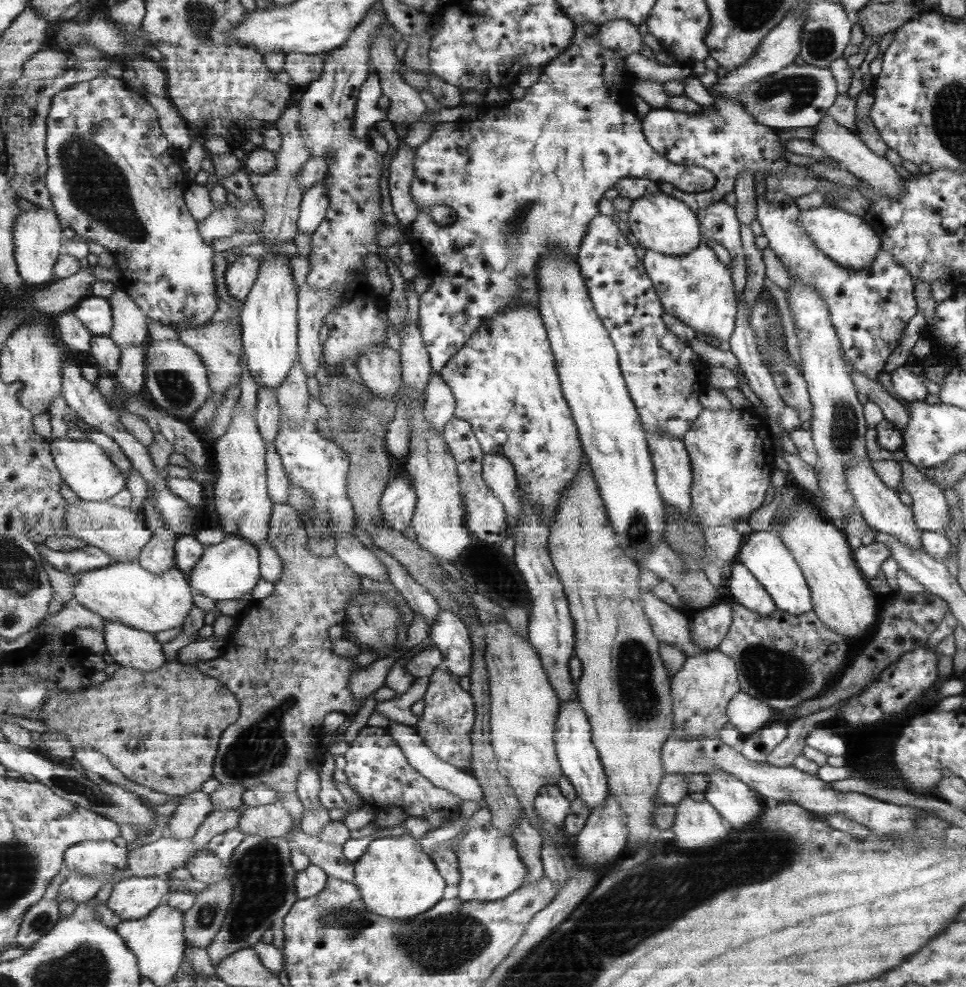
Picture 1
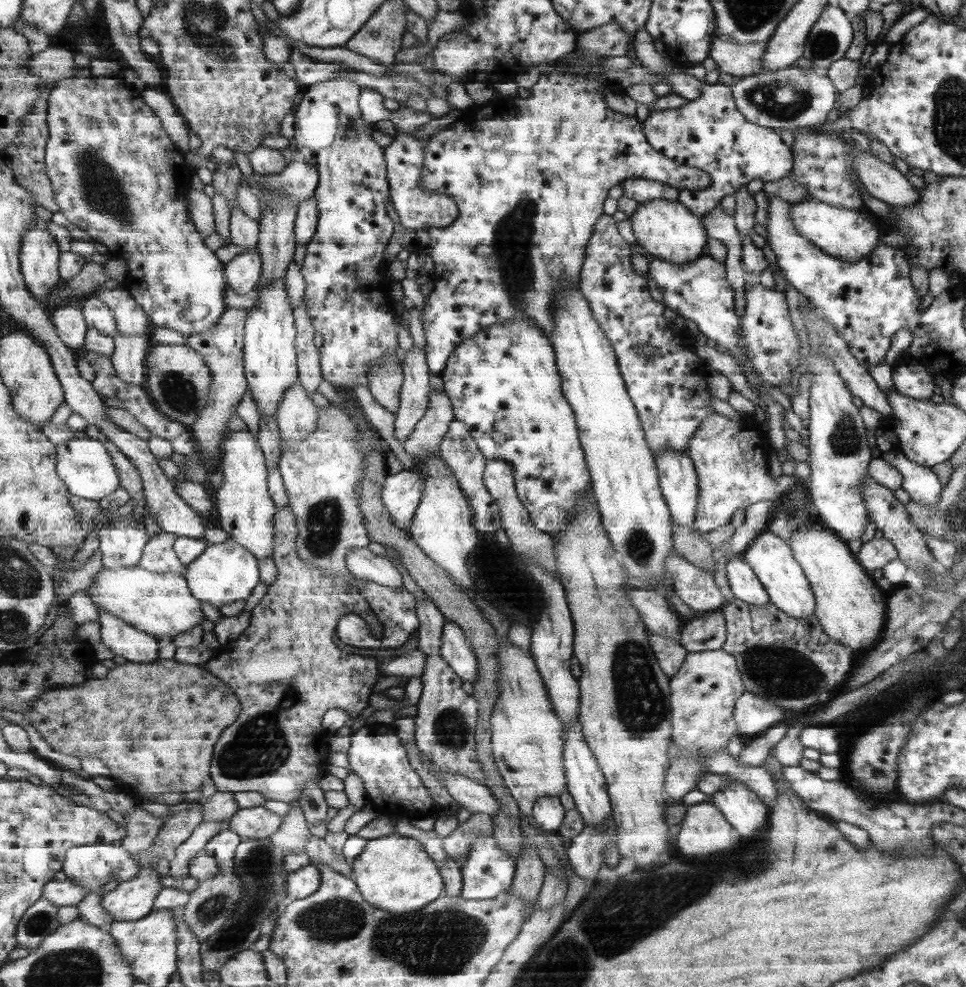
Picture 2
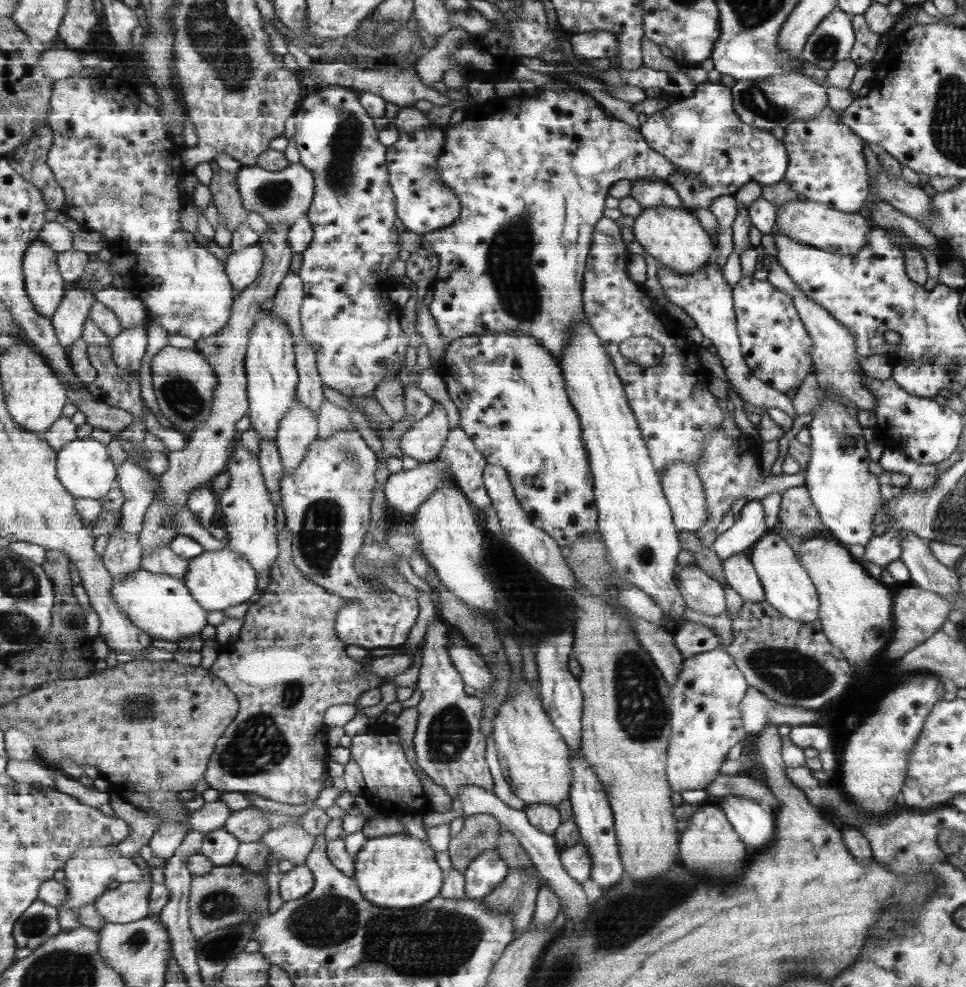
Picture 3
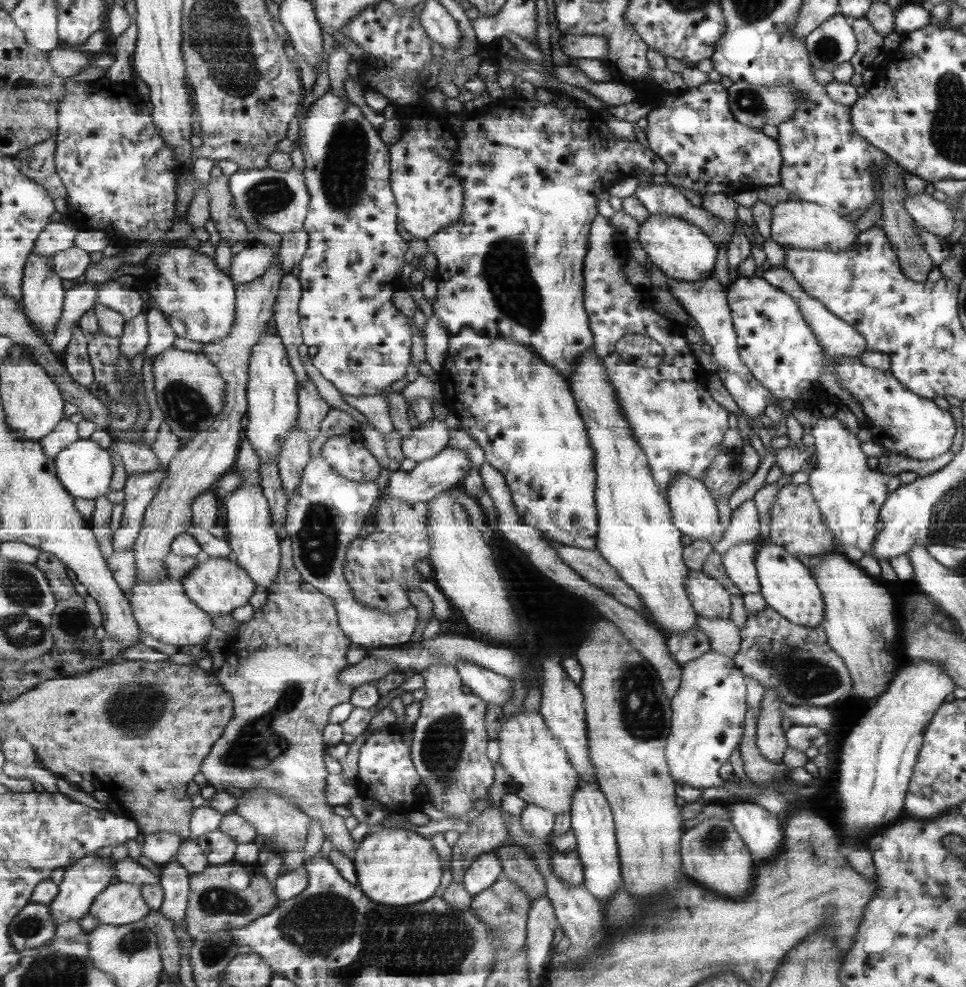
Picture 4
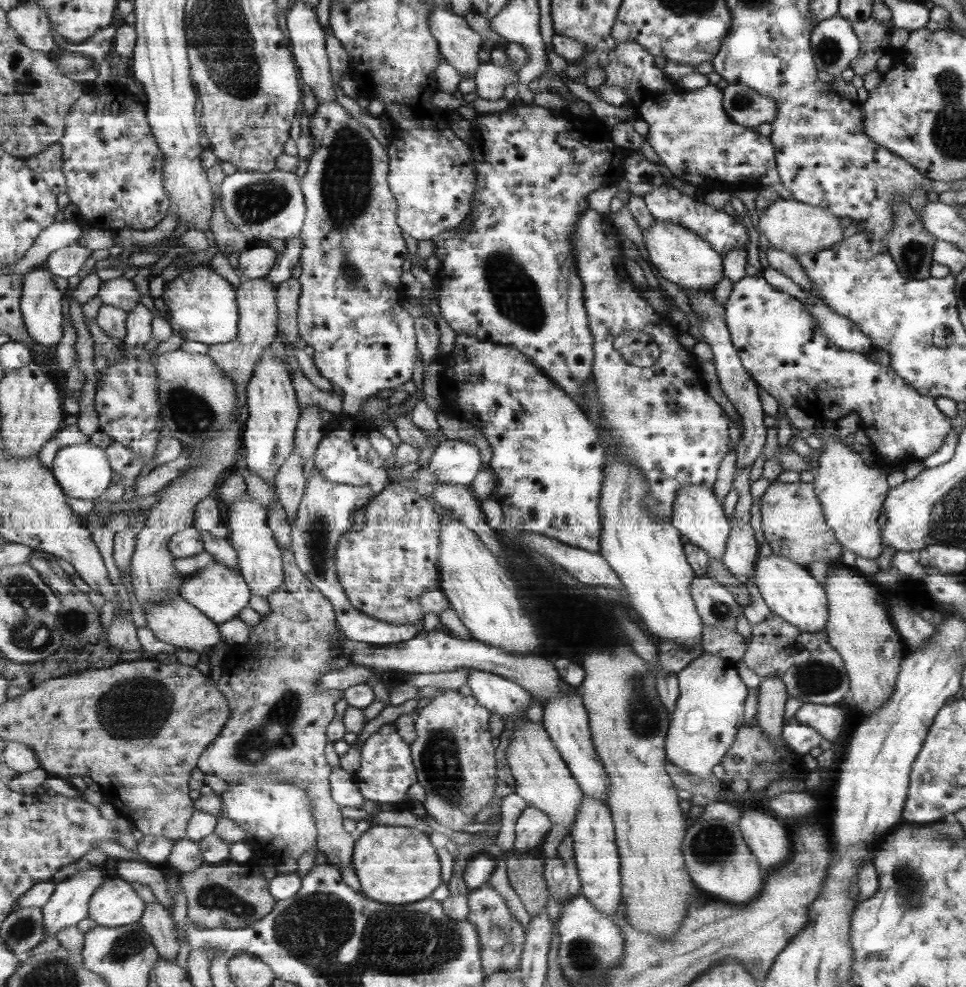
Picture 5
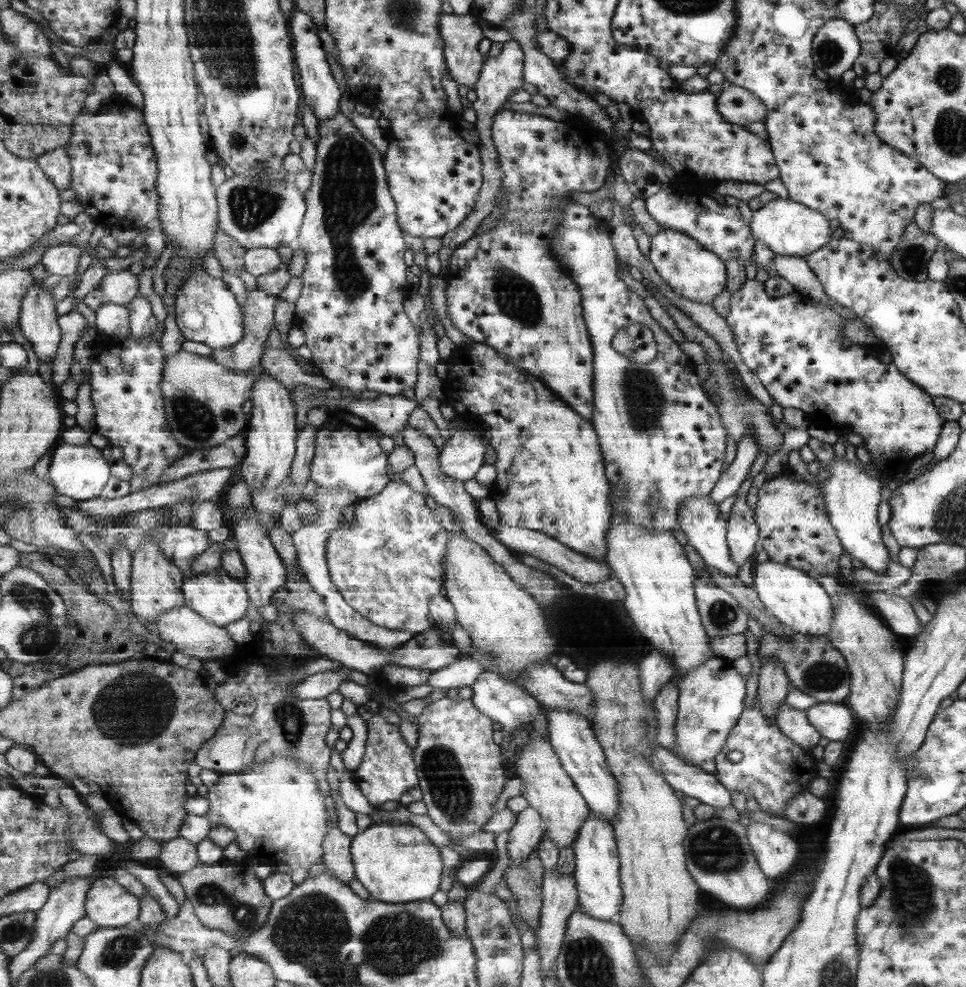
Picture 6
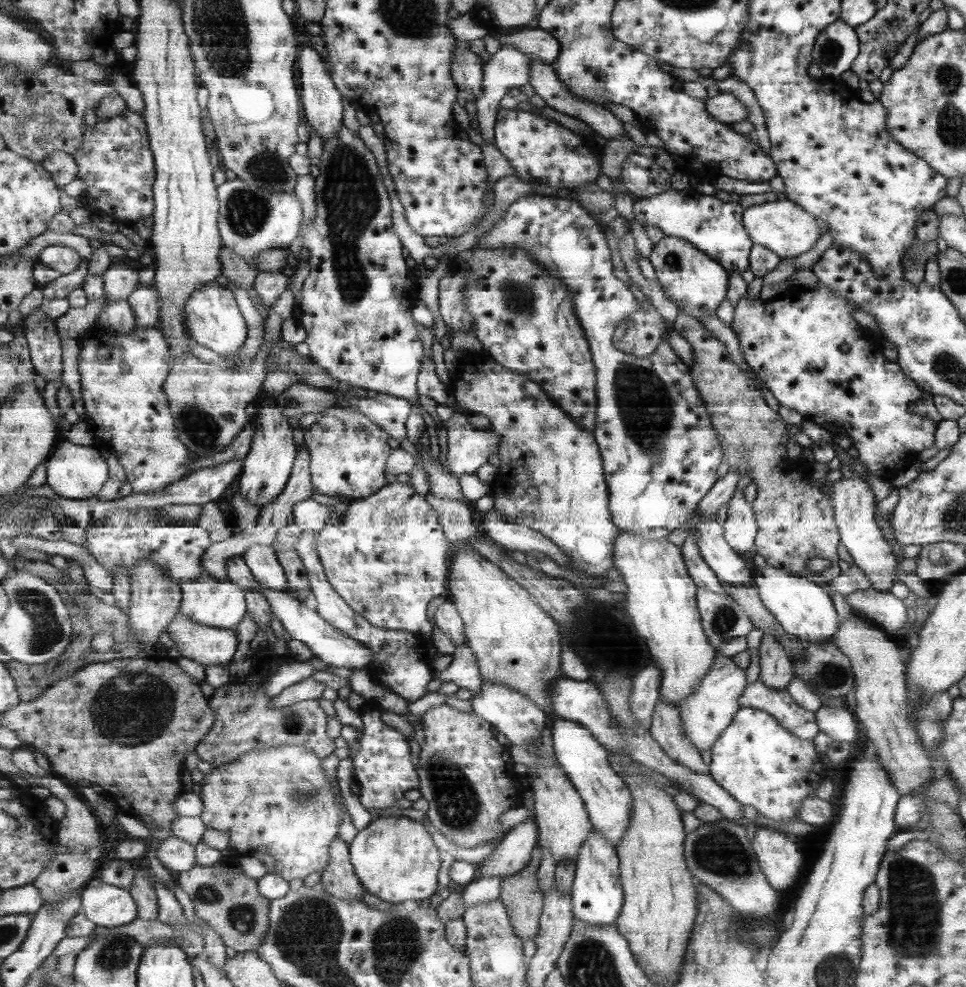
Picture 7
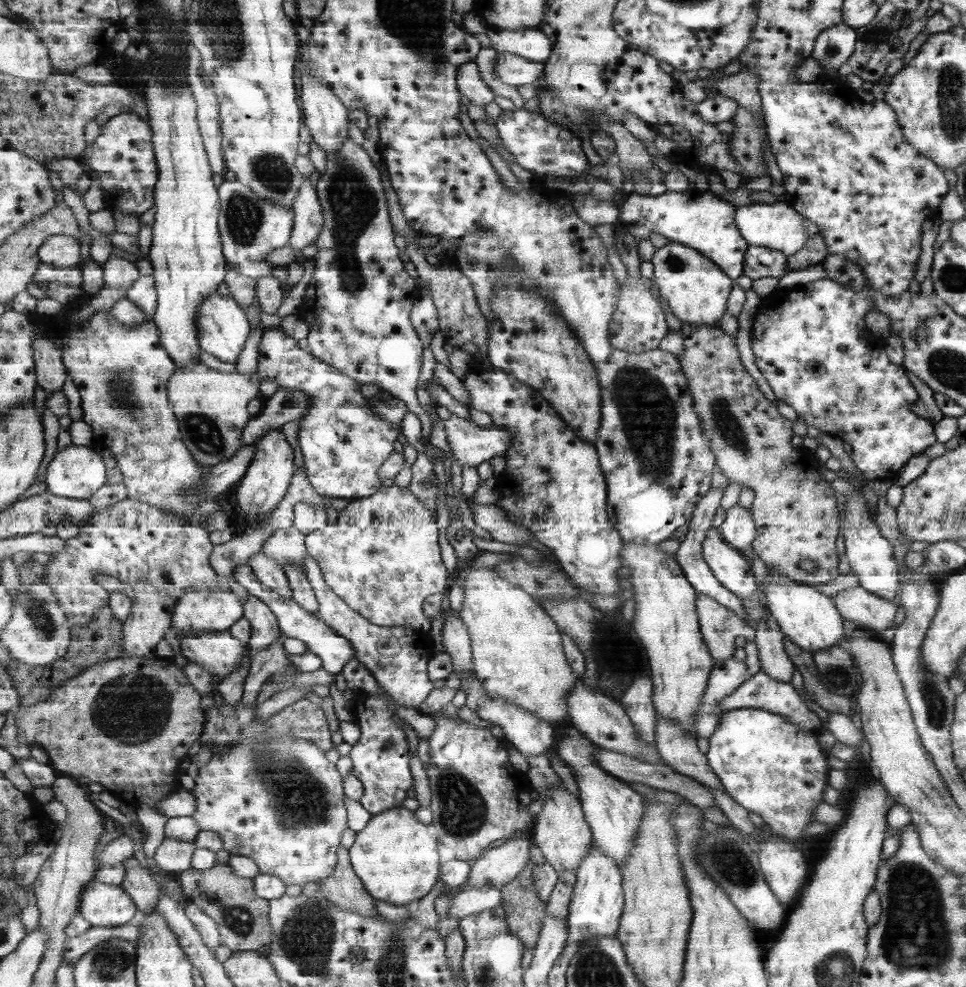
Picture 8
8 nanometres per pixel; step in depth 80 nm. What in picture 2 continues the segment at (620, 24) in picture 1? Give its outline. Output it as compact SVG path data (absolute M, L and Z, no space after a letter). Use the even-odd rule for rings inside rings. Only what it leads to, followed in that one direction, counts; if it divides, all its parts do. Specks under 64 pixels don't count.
M613 22L580 33L576 48L585 54L603 57L623 56L634 40L635 36L629 34L624 26Z

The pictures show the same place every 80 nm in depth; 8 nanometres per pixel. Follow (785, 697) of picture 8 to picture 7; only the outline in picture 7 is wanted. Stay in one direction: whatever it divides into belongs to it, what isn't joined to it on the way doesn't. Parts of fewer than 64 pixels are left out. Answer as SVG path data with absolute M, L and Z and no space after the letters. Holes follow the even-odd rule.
M759 679L743 688L743 694L739 694L737 703L739 707L750 707L771 715L789 734L801 740L813 740L819 732L813 712L800 708L786 689L767 688Z

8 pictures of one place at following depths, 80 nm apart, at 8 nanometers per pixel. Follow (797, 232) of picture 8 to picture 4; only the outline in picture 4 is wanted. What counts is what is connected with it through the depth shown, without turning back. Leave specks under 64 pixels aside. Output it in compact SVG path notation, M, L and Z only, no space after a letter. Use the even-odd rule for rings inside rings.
M785 201L771 207L771 240L787 249L805 251L848 252L849 245L857 238L856 218L839 215L831 208L816 203Z

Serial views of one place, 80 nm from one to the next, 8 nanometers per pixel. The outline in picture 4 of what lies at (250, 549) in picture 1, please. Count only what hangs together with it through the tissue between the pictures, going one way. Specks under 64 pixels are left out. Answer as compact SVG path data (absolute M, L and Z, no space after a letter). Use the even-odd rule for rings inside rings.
M230 555L229 558L210 558L201 560L199 566L193 569L185 578L185 592L188 597L208 612L212 617L229 616L242 606L250 604L250 599L256 593L257 586L244 568L239 566L236 559Z

